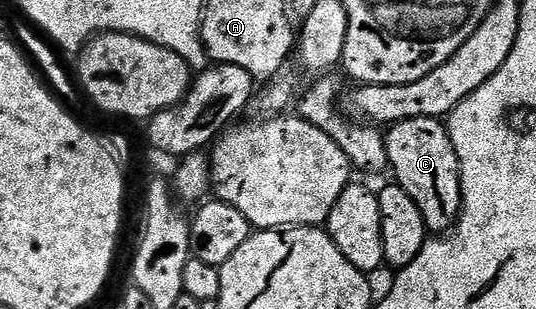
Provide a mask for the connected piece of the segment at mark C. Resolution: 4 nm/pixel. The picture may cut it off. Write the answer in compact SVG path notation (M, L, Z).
M408 119L402 123L394 123L384 132L385 152L389 158L389 167L395 178L396 186L402 187L419 205L419 213L423 213L426 232L448 233L452 231L461 217L461 163L455 153L455 145L451 145L446 124L439 119Z

